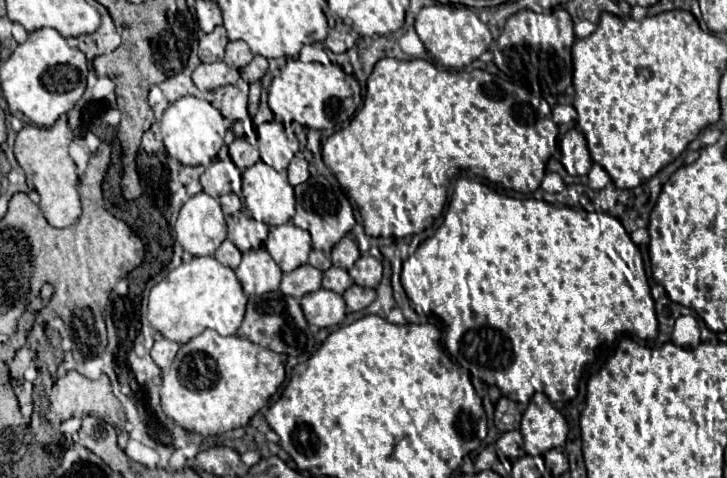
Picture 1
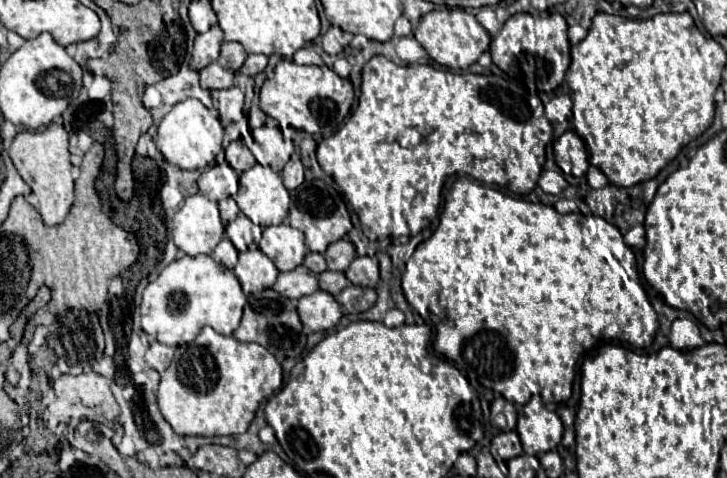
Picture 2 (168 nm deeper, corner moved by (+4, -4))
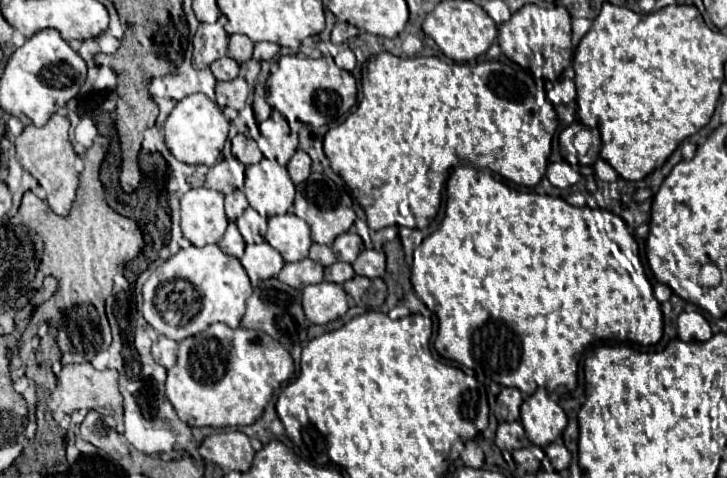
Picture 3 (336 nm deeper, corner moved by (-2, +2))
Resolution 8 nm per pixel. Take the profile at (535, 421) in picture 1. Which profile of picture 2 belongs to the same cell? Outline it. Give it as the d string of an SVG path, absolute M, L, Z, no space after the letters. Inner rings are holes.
M531 396L517 420L517 434L525 454L541 454L555 450L564 432L561 418L543 406L541 396Z

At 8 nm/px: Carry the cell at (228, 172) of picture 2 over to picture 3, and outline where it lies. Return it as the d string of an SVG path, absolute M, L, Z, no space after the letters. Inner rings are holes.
M227 139L225 146L222 150L223 158L227 164L229 164L229 170L233 174L233 182L235 182L235 190L242 189L245 179L245 166L241 164L231 152L231 142L230 139ZM229 140L229 141L228 141Z

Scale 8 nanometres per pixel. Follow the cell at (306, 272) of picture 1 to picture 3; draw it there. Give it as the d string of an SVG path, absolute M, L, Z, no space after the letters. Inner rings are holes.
M305 258L305 260L299 260L299 262L293 262L293 264L285 264L283 270L279 272L279 280L289 284L291 288L297 288L297 290L303 290L305 286L309 284L319 284L323 282L323 266L313 262L311 258Z

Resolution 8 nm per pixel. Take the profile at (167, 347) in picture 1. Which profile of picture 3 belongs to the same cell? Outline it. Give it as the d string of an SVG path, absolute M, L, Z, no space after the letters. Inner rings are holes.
M159 336L157 342L153 344L153 356L165 368L171 368L175 364L177 352L179 352L179 344L167 336Z

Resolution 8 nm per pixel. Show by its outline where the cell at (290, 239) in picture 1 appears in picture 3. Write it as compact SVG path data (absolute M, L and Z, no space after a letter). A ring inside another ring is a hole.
M295 214L269 218L269 230L265 234L265 240L283 256L285 262L299 262L309 256L309 226Z

